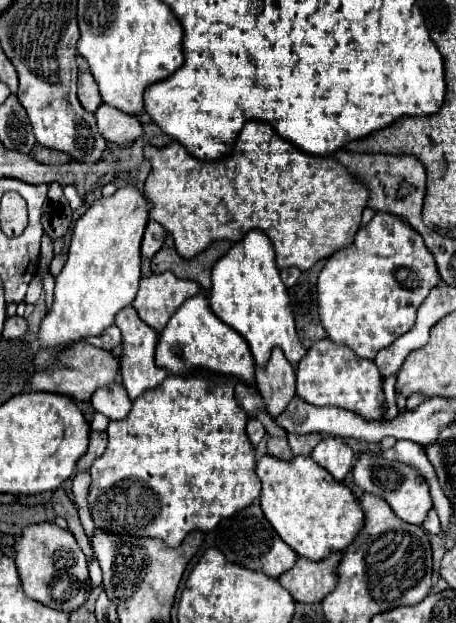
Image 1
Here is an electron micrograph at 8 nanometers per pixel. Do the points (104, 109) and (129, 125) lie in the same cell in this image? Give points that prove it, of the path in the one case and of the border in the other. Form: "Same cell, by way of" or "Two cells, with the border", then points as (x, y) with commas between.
Same cell, by way of (117, 118)

